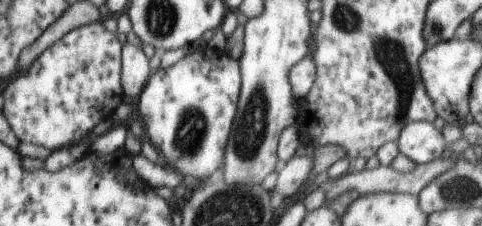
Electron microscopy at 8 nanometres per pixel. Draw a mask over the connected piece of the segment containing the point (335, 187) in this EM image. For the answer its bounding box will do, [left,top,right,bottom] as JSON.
[324,157,455,206]

